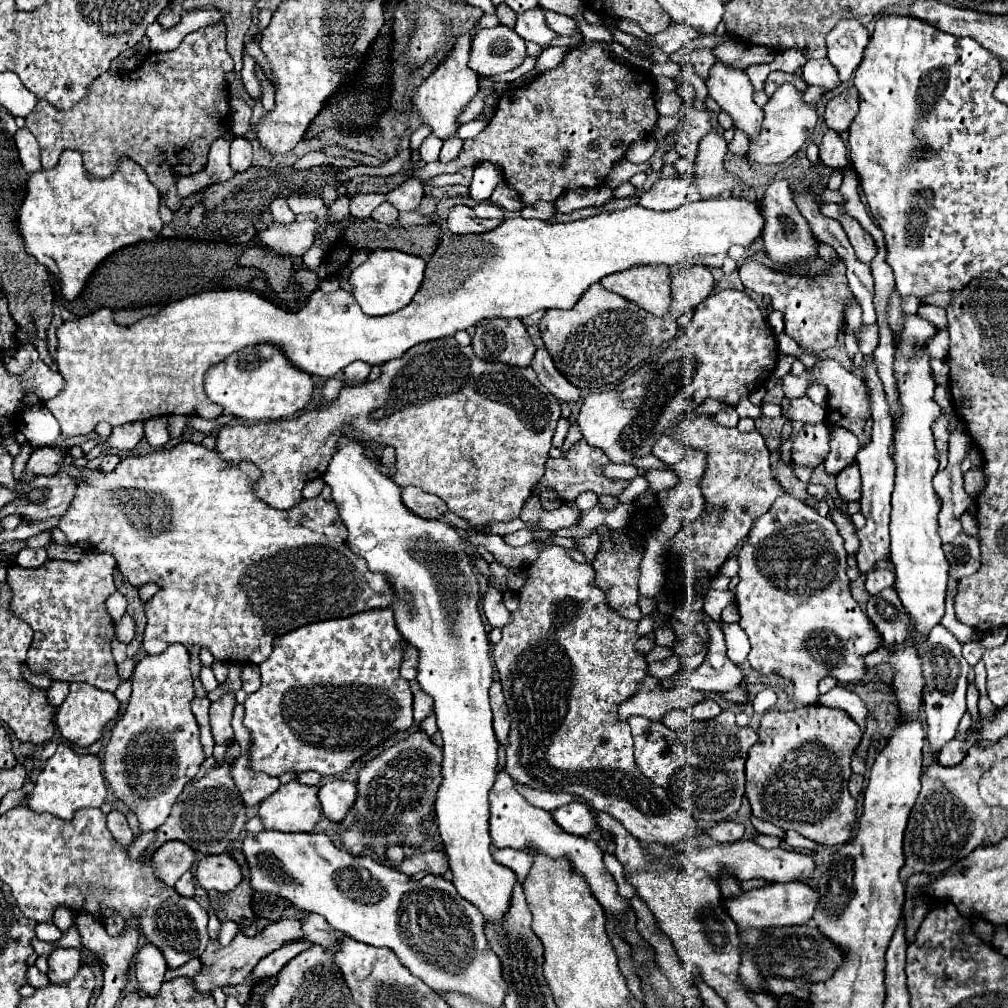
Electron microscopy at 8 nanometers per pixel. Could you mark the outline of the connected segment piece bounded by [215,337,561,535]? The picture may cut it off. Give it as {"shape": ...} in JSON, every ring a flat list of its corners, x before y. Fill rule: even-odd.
{"shape":[[447,337,447,339,441,339,441,341,429,341,425,345,417,345,413,349,409,349,409,353,405,353,405,357,399,357,399,359,393,359,393,361,387,361,385,365,381,365,381,377,375,379,375,381,365,381,365,383,359,383,359,385,351,385,351,387,343,387,339,397,325,405,325,407,317,407,317,409,309,409,307,413,299,415,297,419,281,419,281,421,269,421,269,423,259,423,259,425,253,425,253,427,245,427,245,425,233,425,233,427,223,427,219,433,217,433,217,445,215,445,215,451,221,455,221,459,225,459,227,463,241,463,241,461,251,461,253,465,257,465,261,469,261,477,253,483,253,493,269,503,271,507,275,509,291,509,293,505,297,505,299,501,303,501,303,487,309,479,317,479,317,477,323,477,327,465,329,465,329,459,335,451,335,441,341,433,341,429,345,425,353,425,357,435,363,439,363,441,377,441,377,443,383,443,383,445,391,445,395,451,397,451,397,475,393,475,393,481,401,487,409,487,409,485,415,485,415,487,421,487,425,489,427,493,433,493,437,497,441,497,449,511,453,511,455,515,459,515,461,519,465,519,477,533,485,533,485,527,489,523,509,523,513,519,519,517,521,513,521,507,525,503,525,499,531,495,531,489,535,487,535,483,541,479,541,475,545,473,545,461,549,459,549,449,551,449,551,439,553,439,553,433,555,433,555,425,561,417,561,407,559,407,559,401,539,383,535,371,531,367,527,369,519,369,519,367,509,367,509,365,503,365,503,363,487,363,487,361,481,361,475,357,473,349,471,347,461,347,457,345,457,341,453,337]]}

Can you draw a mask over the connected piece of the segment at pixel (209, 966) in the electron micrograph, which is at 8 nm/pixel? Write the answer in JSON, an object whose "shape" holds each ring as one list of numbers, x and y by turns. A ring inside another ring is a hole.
{"shape":[[297,917,293,919,279,919,275,923,269,923,261,933,257,933,255,937,247,937,243,933,237,933,235,939,231,941,231,945,227,947,217,947,215,943,209,941,205,951,200,957,203,963,203,971,193,977,195,979,195,987,197,991,203,993,211,993,213,987,225,987,225,985,239,985,247,979,247,975,253,971,253,967,259,963,261,957,265,957,267,953,279,949,283,943,293,941,293,939,301,939,301,921,297,921]]}

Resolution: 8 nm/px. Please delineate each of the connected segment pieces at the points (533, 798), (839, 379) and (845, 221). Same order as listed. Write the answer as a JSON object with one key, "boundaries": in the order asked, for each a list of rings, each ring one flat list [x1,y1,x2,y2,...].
{"boundaries":[[[515,783,515,789,535,807,539,809,545,809,545,811,553,811,553,809,559,809,571,801,577,801,577,797,571,797,567,793,543,793,543,791,537,791,533,787,527,787,527,785,521,785,521,783]],[[821,361,819,365,815,365,813,369,807,369,805,373,801,373,799,377,793,375,793,373,787,373,783,377,783,391,785,391,785,397,793,399,793,397,803,397,807,387,811,383,821,383,829,389,829,399,827,399,827,421,829,423,835,423,835,425,841,425,845,429,849,429,851,433,855,433,861,441,861,447,865,447,869,443,869,439,863,435,863,427,867,423,867,419,871,417,871,409,867,405,867,393,865,393,865,385,863,385,863,379,857,375,853,375,851,371,843,369,837,361]],[[835,203,823,205,821,213,827,215,827,217,837,219,841,223,844,231,847,231,847,237,849,237,853,249,855,249,855,257,861,263,871,265,873,257,879,253,879,247,877,247,875,239,855,219,851,219,842,209,839,209]]]}

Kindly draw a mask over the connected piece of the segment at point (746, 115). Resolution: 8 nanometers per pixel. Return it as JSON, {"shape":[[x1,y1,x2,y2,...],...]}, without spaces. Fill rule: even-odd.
{"shape":[[715,63,707,79,709,97,713,97,723,111,727,111,735,123,735,129,743,131,749,139,761,131,763,109,753,101,753,85,745,71,729,69,723,63]]}

